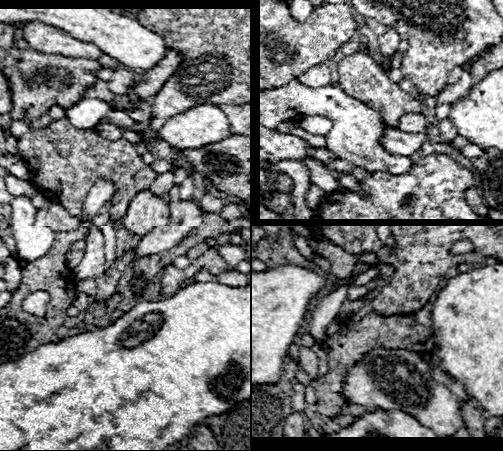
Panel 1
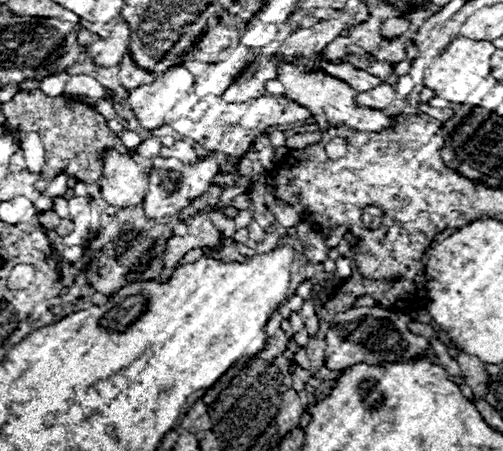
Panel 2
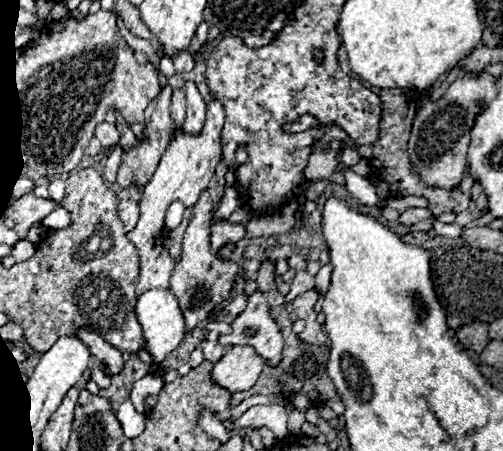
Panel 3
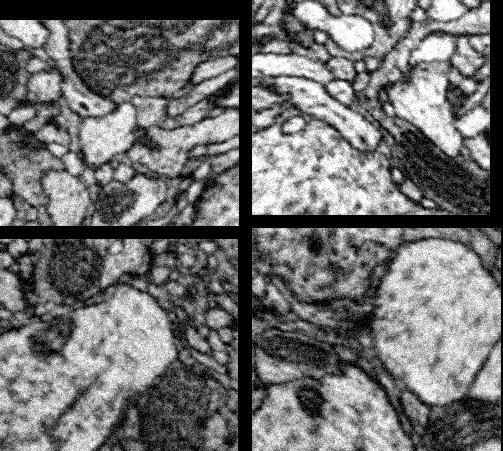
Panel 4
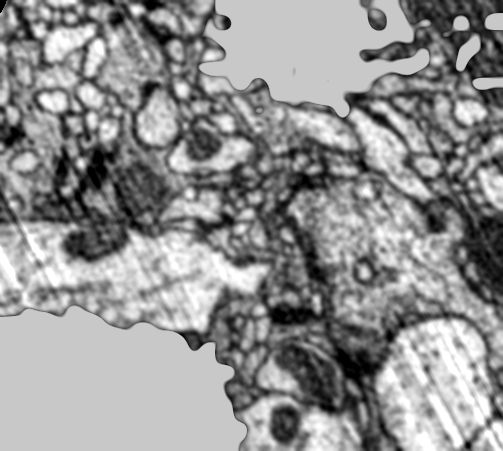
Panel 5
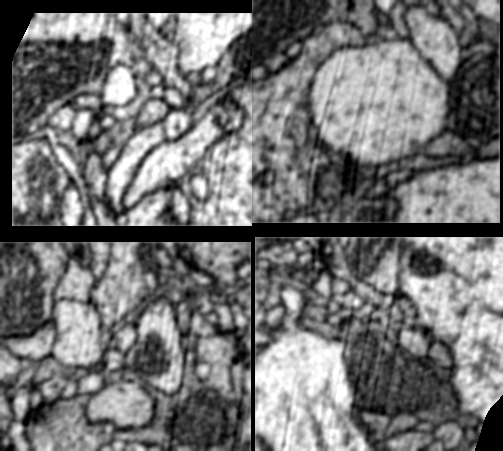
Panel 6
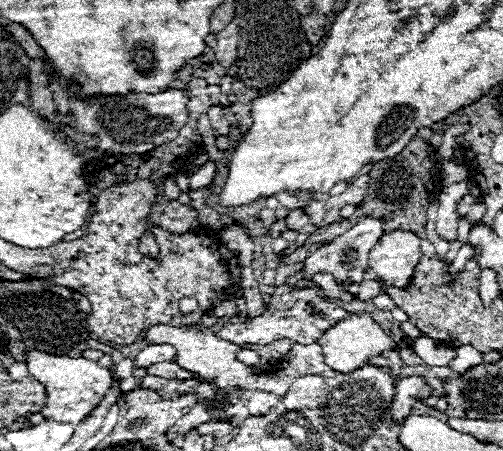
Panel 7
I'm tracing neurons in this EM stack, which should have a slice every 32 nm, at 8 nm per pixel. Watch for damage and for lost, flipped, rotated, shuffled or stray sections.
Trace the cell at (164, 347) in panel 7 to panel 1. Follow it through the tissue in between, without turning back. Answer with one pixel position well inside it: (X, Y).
(395, 142)

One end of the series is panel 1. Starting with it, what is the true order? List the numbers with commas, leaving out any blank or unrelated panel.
1, 3, 7, 2, 5, 6, 4

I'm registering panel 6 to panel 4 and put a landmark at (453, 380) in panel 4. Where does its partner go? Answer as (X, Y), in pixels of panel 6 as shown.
(432, 96)

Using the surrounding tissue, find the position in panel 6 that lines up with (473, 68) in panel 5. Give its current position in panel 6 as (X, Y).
(73, 83)

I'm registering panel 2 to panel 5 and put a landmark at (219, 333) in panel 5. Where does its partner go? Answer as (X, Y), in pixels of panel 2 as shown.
(272, 341)

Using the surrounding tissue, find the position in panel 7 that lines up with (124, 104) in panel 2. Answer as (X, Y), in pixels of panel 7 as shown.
(394, 335)

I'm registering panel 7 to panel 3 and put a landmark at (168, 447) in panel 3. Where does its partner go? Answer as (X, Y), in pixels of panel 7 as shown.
(480, 319)

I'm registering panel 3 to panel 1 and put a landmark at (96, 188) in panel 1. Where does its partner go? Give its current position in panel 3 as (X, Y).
(199, 422)

